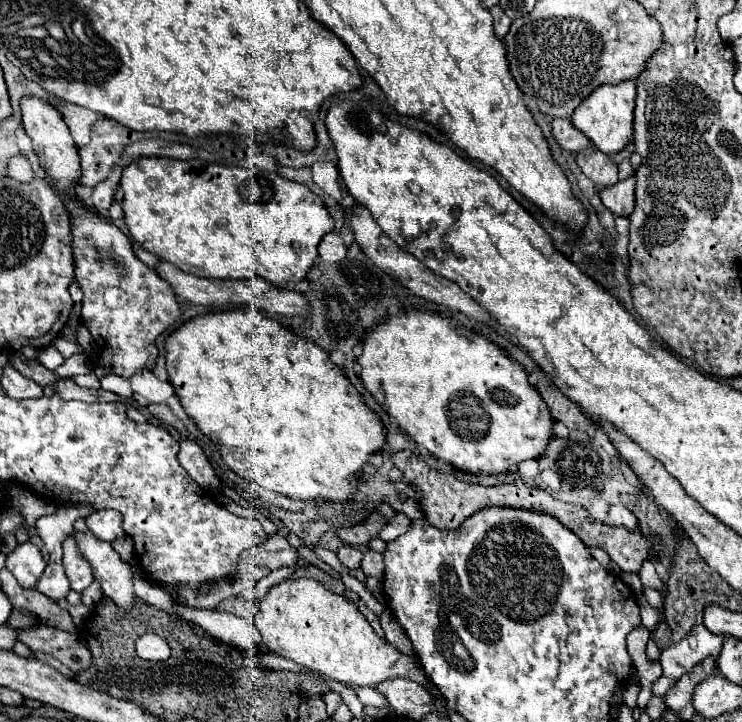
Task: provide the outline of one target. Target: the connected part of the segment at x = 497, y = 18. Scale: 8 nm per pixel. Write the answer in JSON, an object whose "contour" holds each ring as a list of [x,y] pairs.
{"contour":[[[500,6],[490,8],[490,14],[494,16],[494,34],[496,34],[498,38],[504,38],[506,32],[508,32],[508,28],[510,28],[510,24],[512,24],[512,20],[502,12]]]}

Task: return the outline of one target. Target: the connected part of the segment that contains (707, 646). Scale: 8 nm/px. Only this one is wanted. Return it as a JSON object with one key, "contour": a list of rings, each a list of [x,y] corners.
{"contour":[[[704,624],[694,626],[688,636],[684,636],[680,642],[670,644],[662,654],[660,654],[660,664],[664,670],[664,676],[670,678],[680,678],[684,676],[694,664],[700,664],[706,656],[718,656],[722,650],[726,636],[718,636],[710,632]]]}

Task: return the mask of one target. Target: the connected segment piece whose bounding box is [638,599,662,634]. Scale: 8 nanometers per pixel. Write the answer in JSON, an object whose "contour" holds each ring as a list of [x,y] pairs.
{"contour":[[[638,599],[638,605],[640,607],[641,622],[652,634],[656,630],[656,626],[660,624],[662,614],[656,608],[652,608],[645,599]]]}

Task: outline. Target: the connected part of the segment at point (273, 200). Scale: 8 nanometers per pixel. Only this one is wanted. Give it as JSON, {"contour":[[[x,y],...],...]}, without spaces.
{"contour":[[[138,158],[134,160],[130,166],[124,168],[122,172],[122,180],[120,186],[124,190],[124,200],[122,200],[122,210],[124,210],[124,222],[130,228],[130,236],[132,240],[142,246],[144,250],[156,254],[158,258],[174,264],[176,268],[180,268],[182,272],[194,274],[194,276],[202,276],[202,278],[222,278],[222,280],[238,280],[238,278],[264,278],[266,282],[270,282],[276,288],[284,288],[290,282],[298,284],[306,278],[308,270],[314,266],[316,258],[318,258],[318,244],[324,238],[324,234],[332,232],[334,228],[334,220],[328,214],[324,202],[320,196],[316,196],[314,192],[310,192],[310,188],[306,188],[304,184],[292,182],[282,178],[276,172],[268,172],[262,174],[256,168],[236,168],[236,166],[224,166],[224,164],[210,164],[210,162],[202,162],[202,160],[172,160],[172,158]]]}

